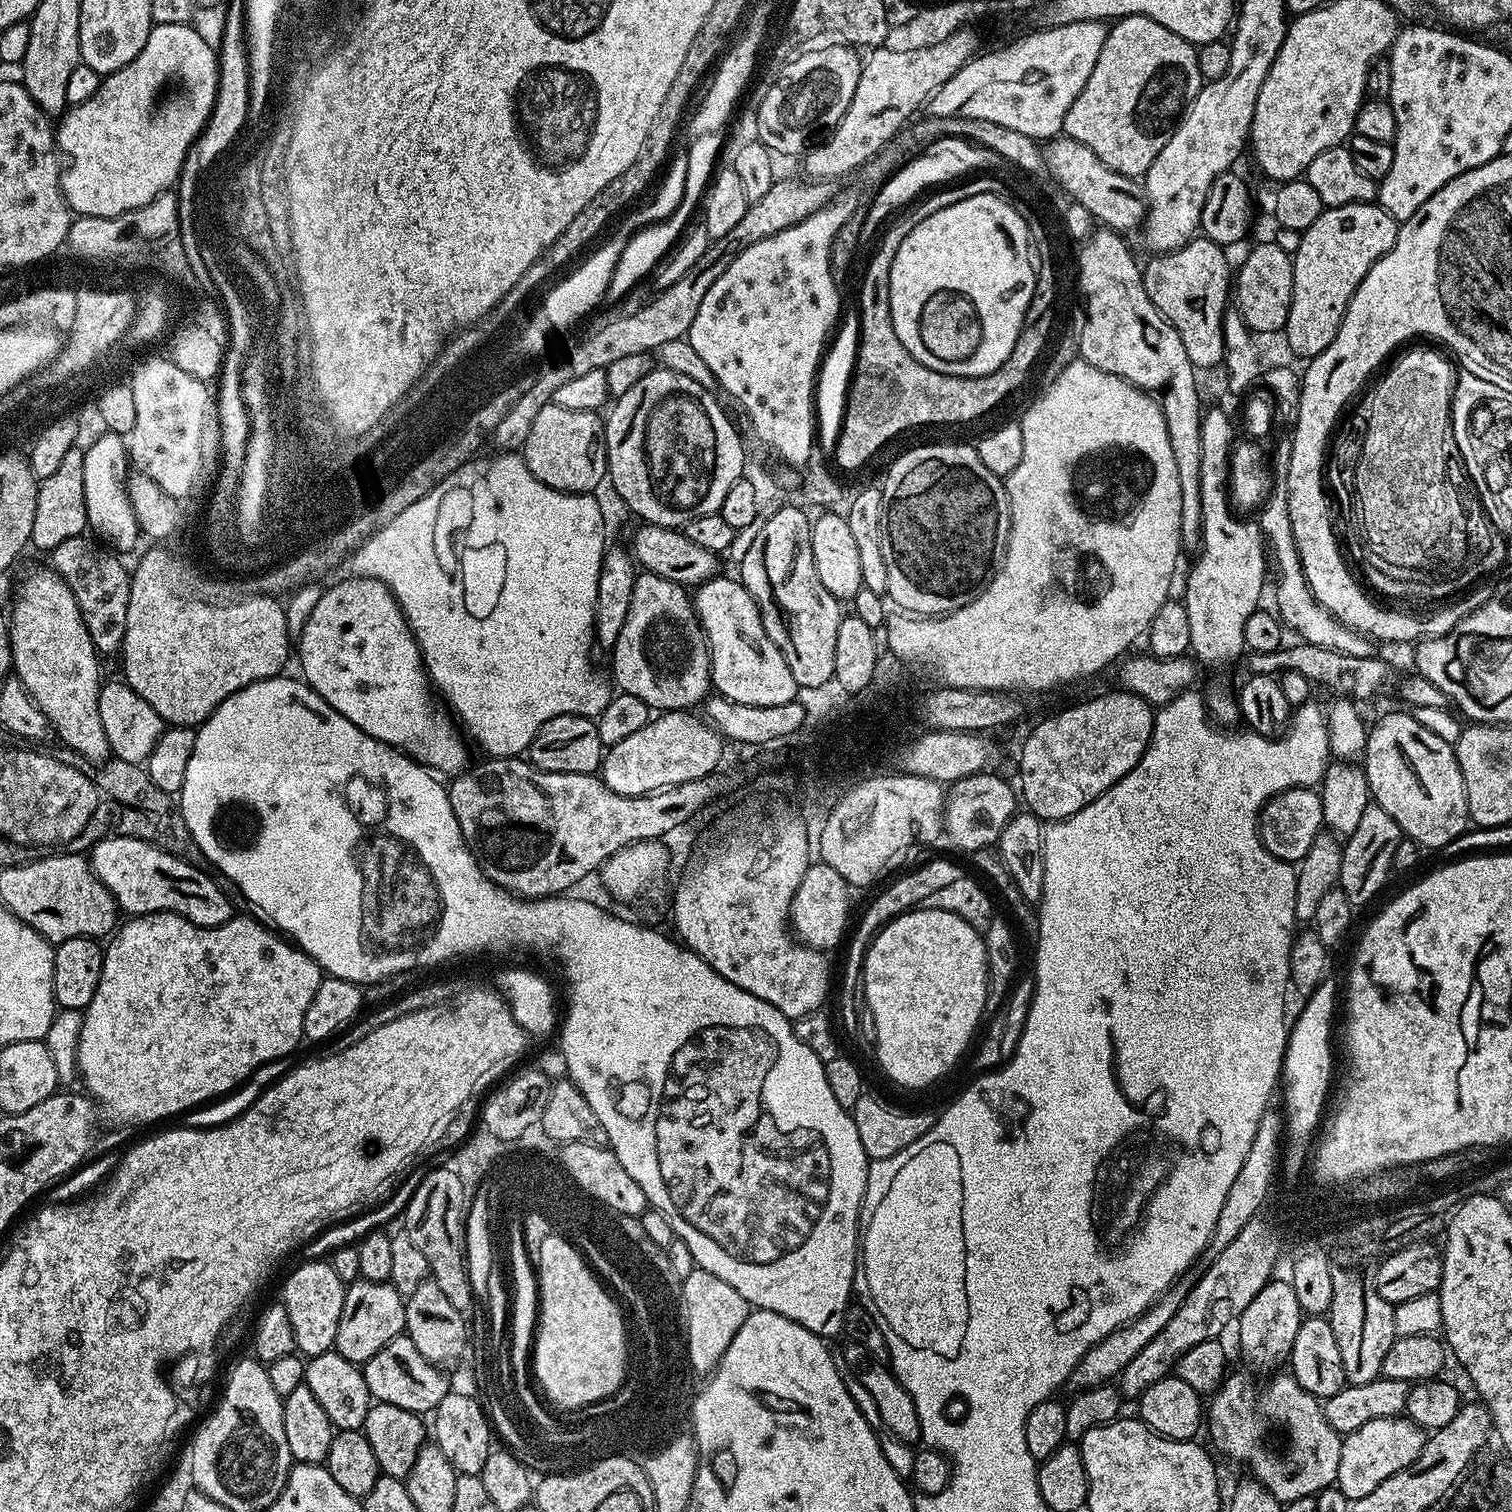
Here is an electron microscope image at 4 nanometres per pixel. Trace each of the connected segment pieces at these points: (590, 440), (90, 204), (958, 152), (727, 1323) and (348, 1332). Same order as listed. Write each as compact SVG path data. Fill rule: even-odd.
M547 404L538 410L522 455L530 474L546 486L559 492L595 493L600 483L605 483L608 475L608 451L604 420L599 411L566 410L566 406Z
M158 24L153 26L141 52L128 65L122 66L117 72L105 75L100 81L100 89L94 94L94 98L69 107L65 111L58 127L55 129L56 143L63 159L66 161L66 167L60 177L60 189L64 192L64 201L68 203L69 208L77 217L104 218L100 216L112 216L112 218L118 218L124 212L146 206L146 202L150 202L160 192L169 191L179 181L180 171L184 169L184 159L188 153L188 147L199 136L205 122L208 120L208 116L212 113L212 107L216 101L216 83L218 82L217 49L213 45L211 48L204 41L203 34L195 32L194 29L195 27L192 24L175 24L174 26Z
M963 138L933 140L923 151L912 157L914 157L913 160L905 168L897 167L879 185L880 193L877 194L876 201L871 201L868 204L868 217L865 220L865 225L862 226L861 232L864 238L869 238L872 235L875 237L878 229L893 213L903 209L905 206L911 205L921 194L927 193L937 186L944 186L949 182L959 181L961 178L967 177L969 174L979 173L981 170L996 170L992 168L1003 169L1005 167L1004 159L998 154L994 154L990 150L980 147L979 144L973 144L972 141ZM876 227L878 227L877 232Z
M697 1267L682 1279L679 1291L688 1323L687 1363L692 1363L696 1368L715 1370L734 1334L738 1334L742 1322L746 1322L750 1305L742 1294L738 1294L738 1290L734 1290L734 1286L730 1286L730 1282L722 1282L722 1278Z
M358 1279L353 1284L347 1285L342 1302L342 1318L338 1318L338 1334L334 1351L342 1354L342 1358L346 1358L346 1362L361 1366L370 1358L374 1358L374 1354L381 1352L395 1336L404 1332L404 1301L405 1297L400 1296L398 1290L390 1282Z

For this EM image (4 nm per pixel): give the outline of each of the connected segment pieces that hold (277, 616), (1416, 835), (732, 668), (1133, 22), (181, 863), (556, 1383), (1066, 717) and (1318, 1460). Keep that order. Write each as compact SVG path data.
M152 546L152 549L141 558L130 572L132 585L128 595L128 605L126 606L126 630L124 631L124 642L122 645L122 657L124 656L124 673L123 679L133 688L134 691L164 719L165 725L175 726L177 728L196 728L218 710L218 706L226 698L230 698L238 690L250 686L259 680L268 680L272 676L281 675L285 671L284 663L288 660L288 639L290 633L286 626L286 614L284 613L284 604L276 601L272 596L259 596L253 594L248 598L248 604L237 605L231 609L209 609L203 606L197 606L192 601L191 595L176 596L176 592L168 592L168 580L176 580L176 572L172 572L172 555L171 551L166 550L164 546Z
M1404 712L1386 713L1376 725L1372 724L1367 729L1367 733L1368 741L1365 743L1362 767L1368 779L1371 799L1378 806L1382 806L1382 810L1386 810L1386 814L1390 814L1394 822L1398 822L1401 833L1407 839L1413 840L1424 850L1443 850L1447 844L1469 831L1466 786L1453 745L1442 742L1442 738L1434 734L1434 730L1426 730L1426 726L1422 726L1422 722L1418 722L1415 715L1407 716Z
M724 574L717 575L706 583L699 585L694 592L696 619L706 637L708 652L712 656L712 688L725 700L746 706L782 706L786 702L797 699L798 685L794 674L790 674L790 666L781 652L764 629L765 617L762 608L745 590L739 579L727 580Z
M1145 16L1117 19L1108 28L1102 54L1098 54L1098 62L1094 62L1094 70L1090 70L1090 78L1086 78L1086 86L1082 86L1082 94L1078 94L1078 98L1074 98L1074 106L1066 110L1063 135L1094 150L1094 154L1098 154L1098 158L1102 158L1110 170L1123 176L1143 178L1154 158L1158 158L1162 146L1166 146L1172 137L1188 105L1200 92L1202 81L1196 50L1197 45L1178 38L1174 30L1166 30L1166 26Z
M108 836L90 849L92 873L116 899L116 907L129 917L151 912L173 912L186 917L200 928L216 928L234 915L234 905L222 894L203 867L129 836Z
M548 1234L546 1242L538 1244L540 1253L534 1256L535 1263L538 1265L538 1327L535 1329L534 1351L530 1356L530 1364L534 1369L535 1383L538 1385L539 1391L546 1397L547 1403L552 1406L557 1404L560 1408L584 1408L587 1404L596 1404L599 1400L606 1399L607 1396L615 1397L624 1383L626 1373L629 1371L630 1336L624 1333L624 1316L620 1313L619 1306L608 1297L608 1294L610 1295L609 1289L601 1283L597 1273L589 1267L585 1257L576 1248L577 1245L563 1235Z
M1117 690L1117 692L1108 692L1105 696L1096 696L1093 700L1084 700L1081 704L1076 704L1073 708L1064 708L1057 716L1048 716L1041 724L1036 724L1032 728L1032 733L1024 740L1024 745L1020 748L1020 784L1018 780L1018 792L1026 803L1027 811L1034 816L1039 816L1041 821L1051 822L1054 820L1064 820L1068 816L1078 814L1078 810L1082 810L1087 804L1094 803L1100 795L1106 790L1110 790L1110 786L1114 786L1126 774L1130 774L1130 770L1134 770L1138 766L1138 762L1142 758L1142 754L1146 750L1146 746L1152 737L1152 725L1154 723L1153 705L1147 704L1141 696L1135 696L1133 692L1125 692Z
M1233 1371L1231 1374L1225 1376L1224 1383L1211 1393L1210 1399L1206 1404L1206 1432L1212 1435L1212 1440L1233 1460L1236 1464L1248 1463L1248 1468L1251 1475L1262 1486L1266 1486L1266 1490L1270 1490L1270 1494L1274 1494L1274 1498L1281 1502L1290 1500L1297 1500L1303 1496L1316 1496L1325 1488L1333 1487L1336 1484L1336 1475L1338 1474L1338 1462L1340 1461L1340 1446L1342 1443L1342 1436L1331 1428L1329 1420L1324 1416L1324 1409L1319 1403L1313 1402L1314 1398L1306 1390L1298 1386L1296 1379L1291 1374L1284 1374L1284 1376L1276 1376L1268 1385L1265 1386L1261 1392L1252 1393L1252 1388L1248 1385L1248 1376L1244 1372Z

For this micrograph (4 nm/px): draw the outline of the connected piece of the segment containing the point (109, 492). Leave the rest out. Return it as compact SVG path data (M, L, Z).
M105 431L103 435L98 437L92 445L87 445L84 448L84 461L86 462L86 470L84 472L86 518L88 519L88 528L91 535L97 541L103 542L109 549L115 550L117 553L125 554L124 552L130 551L135 546L136 539L141 539L142 536L138 522L134 518L134 508L130 506L130 498L128 497L128 485L126 483L130 464L128 450L123 435L116 435L109 431Z

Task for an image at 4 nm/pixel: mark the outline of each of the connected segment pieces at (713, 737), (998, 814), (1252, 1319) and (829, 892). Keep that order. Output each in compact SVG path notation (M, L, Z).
M673 709L653 717L645 727L637 733L630 734L625 741L611 745L601 761L600 777L608 789L628 797L647 796L650 792L658 792L664 788L672 788L682 782L708 776L719 767L722 756L723 739L714 728L703 719L698 720L691 713L681 709Z
M995 771L979 772L957 780L947 789L944 801L944 832L962 851L973 854L980 848L991 848L1002 830L1018 811L1018 792L1008 780L995 776Z
M1272 1278L1238 1317L1241 1354L1256 1368L1276 1368L1283 1360L1285 1363L1291 1357L1294 1338L1298 1338L1301 1319L1298 1298L1291 1283L1287 1279Z
M823 862L809 863L802 878L802 886L794 894L790 927L800 943L807 948L829 950L840 944L840 939L849 931L848 911L852 908L850 885L844 881L842 874Z

